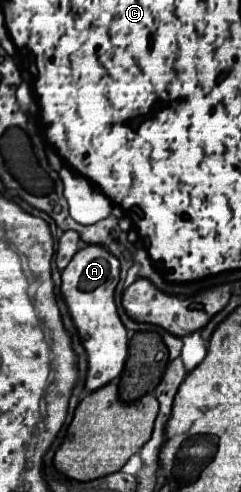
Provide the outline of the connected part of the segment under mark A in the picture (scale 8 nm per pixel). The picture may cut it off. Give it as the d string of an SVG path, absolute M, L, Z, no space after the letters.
M82 245L82 249L76 251L72 261L62 271L62 295L88 353L86 391L98 389L116 379L124 369L128 355L128 331L122 325L114 303L118 277L120 261L104 245Z

